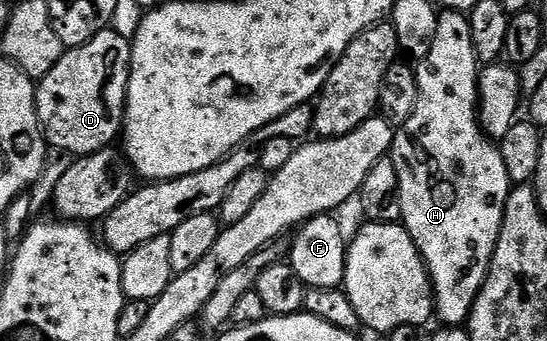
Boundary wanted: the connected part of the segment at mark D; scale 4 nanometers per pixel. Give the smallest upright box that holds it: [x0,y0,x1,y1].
[36,27,131,157]

